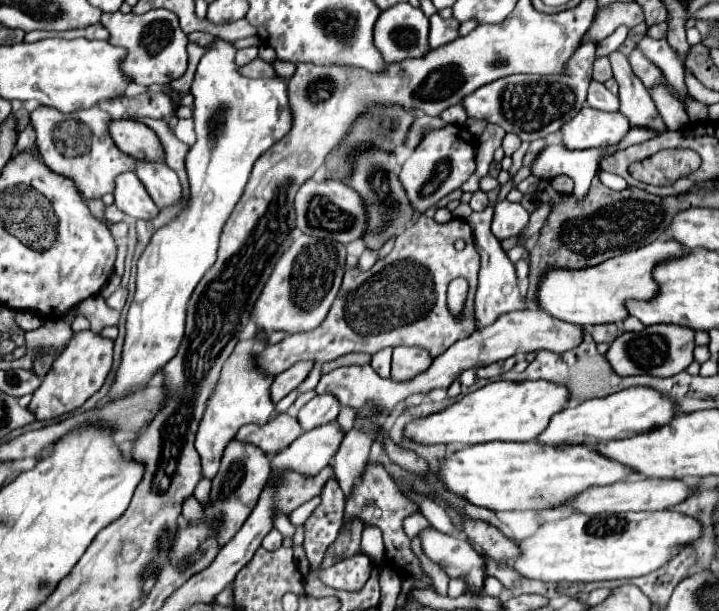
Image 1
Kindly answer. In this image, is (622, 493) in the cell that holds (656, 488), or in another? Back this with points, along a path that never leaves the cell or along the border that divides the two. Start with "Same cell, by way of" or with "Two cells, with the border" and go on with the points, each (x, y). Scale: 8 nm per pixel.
Same cell, by way of (639, 491)

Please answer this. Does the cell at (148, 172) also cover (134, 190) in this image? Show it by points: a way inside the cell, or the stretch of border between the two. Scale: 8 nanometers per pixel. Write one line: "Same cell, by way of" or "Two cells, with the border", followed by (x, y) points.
Two cells, with the border (134, 171), (148, 190), (154, 203), (161, 210)

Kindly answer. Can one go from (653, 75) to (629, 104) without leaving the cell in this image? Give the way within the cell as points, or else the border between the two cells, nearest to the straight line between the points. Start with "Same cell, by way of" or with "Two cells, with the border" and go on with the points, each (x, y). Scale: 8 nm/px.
Two cells, with the border (628, 57), (634, 75), (636, 75), (636, 77), (640, 81), (642, 81), (644, 87), (649, 88)

